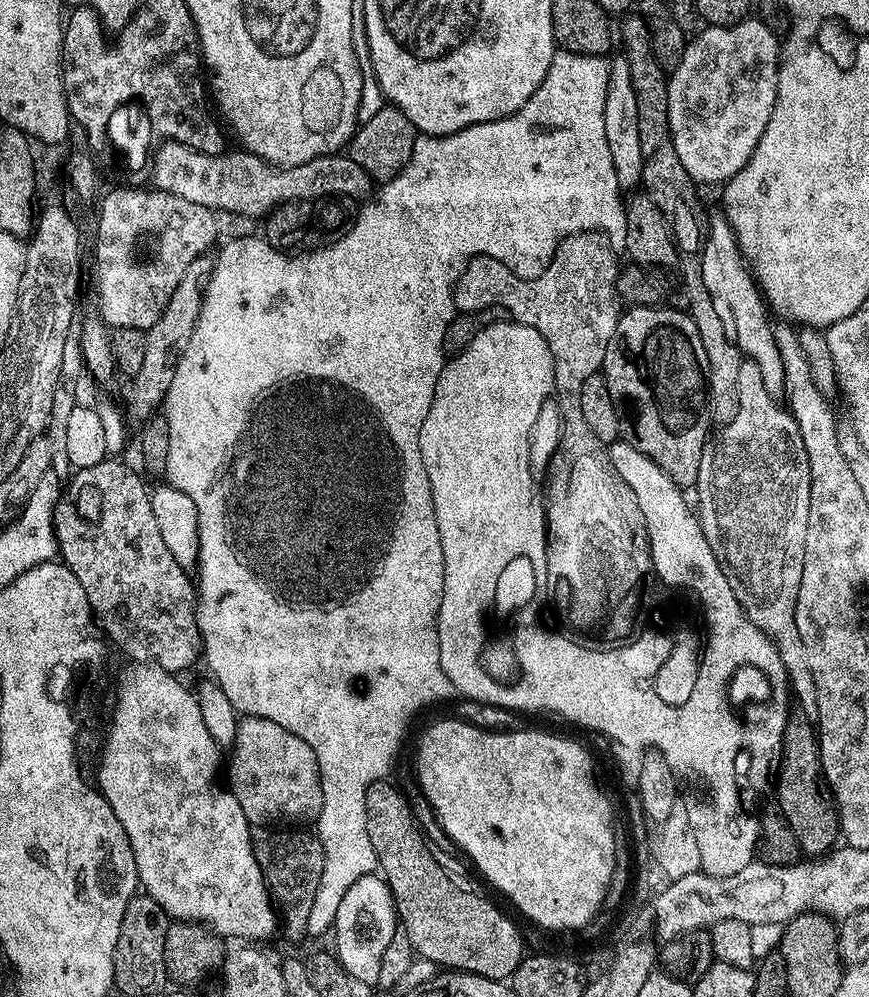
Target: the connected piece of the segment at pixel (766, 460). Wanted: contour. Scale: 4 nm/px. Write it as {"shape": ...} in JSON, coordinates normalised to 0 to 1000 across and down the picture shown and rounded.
{"shape":[[[853,360],[849,415],[845,415],[842,422],[825,433],[829,434],[825,437],[823,434],[811,445],[808,463],[803,463],[799,513],[808,528],[808,536],[812,544],[817,544],[822,558],[827,560],[831,576],[835,576],[835,584],[840,584],[840,592],[845,592],[854,612],[898,653],[915,705],[930,719],[938,720],[941,716],[941,692],[928,660],[928,648],[923,648],[923,640],[918,637],[918,624],[914,624],[918,588],[923,588],[923,564],[928,560],[928,524],[932,524],[932,463],[923,447],[918,423],[884,390],[881,383],[877,383],[877,371],[872,371],[867,361]]]}

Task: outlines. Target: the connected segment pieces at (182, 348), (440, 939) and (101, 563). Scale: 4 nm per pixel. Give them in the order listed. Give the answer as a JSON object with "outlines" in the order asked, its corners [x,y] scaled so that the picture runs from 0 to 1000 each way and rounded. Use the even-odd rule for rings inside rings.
{"outlines":[[[[239,255],[223,259],[223,263],[214,267],[209,283],[205,283],[200,295],[196,295],[196,303],[191,303],[191,311],[186,311],[182,323],[168,330],[168,356],[163,359],[163,368],[159,370],[159,375],[151,378],[148,385],[152,386],[147,389],[145,417],[148,422],[165,423],[176,416],[175,405],[188,406],[193,385],[200,383],[200,371],[205,367],[207,356],[216,352],[219,335],[223,335],[226,320],[235,302],[235,286],[244,275],[245,264],[245,258]]],[[[438,780],[425,788],[421,796],[421,832],[426,837],[426,849],[430,849],[433,866],[448,893],[451,894],[456,917],[463,932],[471,938],[478,958],[511,973],[540,975],[555,981],[583,984],[596,973],[605,958],[603,943],[594,927],[575,911],[570,911],[557,899],[528,891],[516,880],[516,875],[493,856],[488,839],[479,827],[479,818],[470,802],[445,781]]],[[[122,459],[108,467],[89,469],[82,474],[81,480],[72,486],[64,510],[60,513],[60,535],[64,538],[64,548],[68,561],[90,580],[94,592],[99,592],[99,600],[106,609],[106,616],[110,619],[119,637],[125,643],[129,642],[144,654],[152,664],[178,664],[185,670],[192,670],[199,676],[211,675],[211,670],[220,668],[224,662],[229,663],[232,658],[232,647],[230,645],[230,630],[226,627],[226,607],[228,605],[228,594],[223,589],[217,575],[205,564],[200,564],[200,556],[191,552],[191,544],[186,544],[186,536],[182,536],[182,524],[177,524],[177,512],[175,511],[175,499],[171,486],[166,486],[167,478],[160,472],[155,473],[147,465],[142,465],[142,460]]]]}

